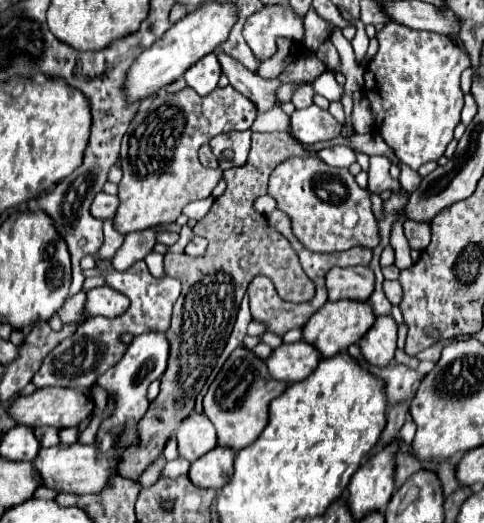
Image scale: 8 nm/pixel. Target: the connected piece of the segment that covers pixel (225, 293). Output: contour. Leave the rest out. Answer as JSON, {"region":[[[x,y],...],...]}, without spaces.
{"region":[[[252,133],[248,163],[226,171],[228,187],[224,195],[220,195],[210,213],[194,225],[194,233],[210,241],[206,253],[200,257],[188,257],[184,263],[172,263],[170,253],[164,257],[166,275],[182,283],[182,293],[174,303],[172,323],[166,331],[170,341],[170,359],[168,369],[162,375],[160,395],[150,403],[146,415],[140,419],[140,447],[130,447],[128,453],[124,453],[124,461],[120,461],[118,473],[122,477],[140,477],[142,471],[162,453],[170,433],[176,431],[182,419],[194,411],[194,401],[228,343],[240,301],[248,283],[256,275],[270,277],[284,301],[308,301],[314,295],[312,281],[304,277],[292,245],[288,241],[280,241],[280,233],[270,229],[266,215],[254,211],[254,201],[266,193],[268,177],[274,167],[288,157],[310,155],[312,151],[304,149],[288,133]]]}

